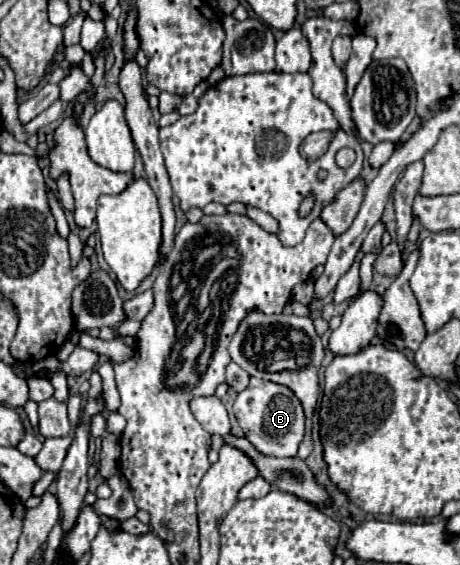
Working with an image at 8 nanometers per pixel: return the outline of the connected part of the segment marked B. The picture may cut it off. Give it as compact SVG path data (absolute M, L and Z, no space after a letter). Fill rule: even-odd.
M250 378L246 390L236 396L234 414L244 436L266 456L288 458L296 456L298 446L304 438L304 410L296 394L282 384L274 384L270 380Z

